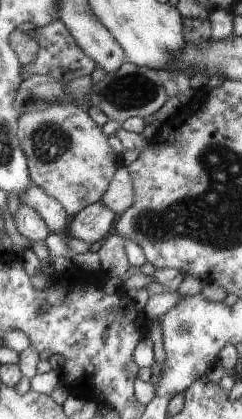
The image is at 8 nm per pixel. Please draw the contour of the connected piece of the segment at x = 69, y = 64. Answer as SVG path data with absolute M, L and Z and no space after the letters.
M60 18L42 27L37 27L33 30L31 37L39 45L38 55L31 64L21 64L21 74L24 80L31 75L45 75L50 76L55 81L69 81L86 74L91 75L95 70L96 62L76 43L70 30Z

